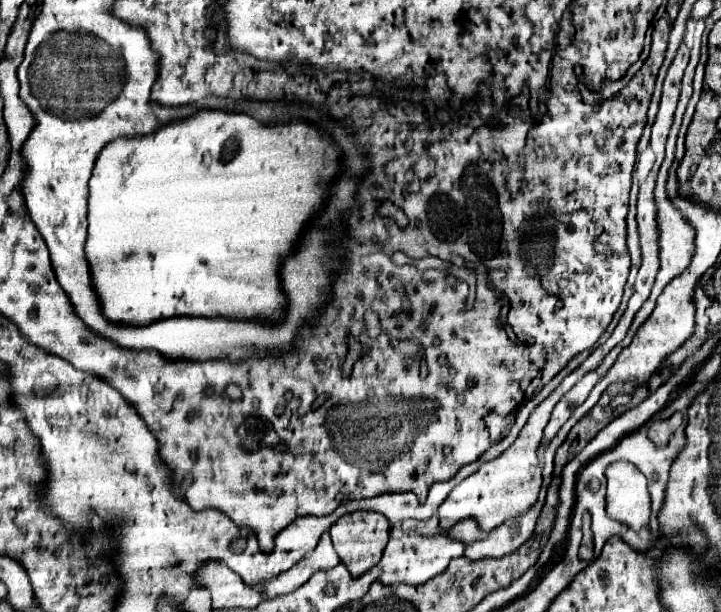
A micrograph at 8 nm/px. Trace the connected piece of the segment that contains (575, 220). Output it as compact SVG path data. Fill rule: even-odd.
M673 5L667 6L666 9L666 27L664 27L664 31L654 31L652 33L652 51L650 51L650 57L646 59L646 63L642 65L642 69L632 77L632 81L618 93L618 95L614 95L612 99L608 99L608 101L604 101L602 105L586 105L582 99L580 99L580 89L576 87L576 85L572 85L572 87L562 87L562 85L558 85L558 83L554 83L554 97L550 97L552 95L552 87L550 87L550 93L548 93L548 99L544 101L544 119L536 119L536 117L532 117L530 115L530 105L528 105L528 101L526 99L522 99L522 97L516 97L516 101L512 101L512 105L506 105L504 109L500 109L500 113L496 113L496 109L492 109L492 105L482 105L480 101L472 101L472 105L466 105L466 107L462 107L460 111L458 111L458 115L434 115L434 117L428 117L428 111L426 111L426 105L424 105L424 101L416 101L416 99L398 99L398 101L394 101L392 97L386 97L386 93L388 91L396 91L396 85L394 83L390 83L390 85L384 85L384 83L376 83L374 85L374 89L372 89L372 93L366 93L366 95L358 95L356 97L356 103L352 103L352 111L348 109L348 107L344 107L344 109L336 109L336 115L338 117L342 117L344 119L344 123L346 125L352 125L352 131L356 133L356 139L358 139L358 143L362 145L362 147L366 147L366 149L372 149L370 153L368 153L368 159L370 159L370 173L368 173L368 177L364 179L364 183L362 183L362 189L360 189L360 195L358 195L358 199L360 199L360 203L364 203L364 209L360 207L360 209L356 209L356 211L352 211L350 213L350 217L348 217L348 239L346 239L346 249L348 249L348 257L346 257L346 267L342 269L342 273L340 273L340 277L336 279L336 283L334 283L334 297L332 297L332 301L330 301L330 305L322 311L322 315L320 315L320 323L318 325L310 325L310 327L304 327L302 329L302 333L300 333L300 337L298 337L298 341L296 341L296 349L298 351L294 351L294 353L290 353L288 357L256 357L256 361L252 361L252 359L248 359L248 361L244 361L246 363L246 371L248 371L248 375L244 377L244 363L222 363L222 361L206 361L206 363L188 363L188 361L166 361L164 359L164 365L162 367L158 367L158 369L154 369L154 371L142 371L142 373L136 373L136 375L124 375L124 377L118 377L116 379L116 383L114 383L114 387L138 409L138 413L142 415L142 419L146 421L146 425L152 429L152 433L158 437L158 441L160 441L160 455L162 455L162 459L166 461L166 465L176 473L176 491L180 493L180 497L184 495L188 501L192 501L192 507L210 507L210 509L218 509L218 511L222 511L224 515L228 515L232 521L236 521L236 525L248 525L250 529L254 529L256 531L256 535L258 535L258 543L260 543L260 549L274 549L274 537L284 529L284 527L288 527L296 517L304 517L304 515L330 515L340 503L344 503L344 501L348 501L348 499L362 499L362 497L374 497L374 495L382 495L382 493L404 493L404 491L412 491L412 493L416 493L418 495L418 499L420 501L424 501L426 499L426 495L428 495L428 491L430 491L430 487L432 487L432 483L438 483L438 481L448 481L448 479L452 479L454 475L456 475L456 471L462 467L462 465L466 465L466 463L472 463L472 461L476 461L490 445L492 445L492 441L490 441L490 431L488 431L488 427L486 427L486 415L490 415L490 413L496 413L496 415L502 415L504 419L508 419L508 417L514 417L516 415L516 411L526 403L526 399L528 399L528 391L530 391L530 385L532 385L532 381L540 375L544 375L546 377L546 371L550 371L550 369L554 369L552 371L552 377L560 371L560 369L564 369L566 367L566 363L574 357L574 355L578 355L578 353L582 353L584 349L588 349L588 347L592 347L596 341L598 341L598 337L606 331L606 327L608 327L608 323L612 321L612 315L616 313L616 309L618 309L618 305L620 305L620 301L622 301L622 291L624 291L624 283L626 283L626 277L628 277L628 271L630 271L630 253L626 251L626 215L628 215L628 193L630 193L630 185L632 185L632 171L634 171L634 161L636 161L636 145L638 145L638 141L640 141L640 137L642 137L642 131L644 131L644 127L646 127L646 123L648 123L648 105L650 105L650 97L652 97L652 93L654 93L654 83L656 83L656 77L658 77L658 71L660 71L660 67L662 67L662 61L664 61L664 53L666 53L666 47L668 47L668 35L670 35L670 27L672 27L672 23L674 23L674 19L676 19L676 13L673 13ZM456 119L458 119L458 123L460 123L460 135L456 135L454 137L454 125L456 125ZM416 159L442 159L442 163L432 163L430 165L430 173L428 175L434 175L434 173L440 173L440 175L434 175L434 177L428 177L426 173L424 173L424 165L416 165ZM374 181L388 181L388 187L384 187L386 191L390 189L390 203L394 205L394 207L398 207L398 209L402 209L406 215L408 215L408 225L406 227L400 227L394 219L390 219L390 217L384 217L382 213L380 213L380 207L382 207L382 201L384 201L384 197L382 195L378 195L376 193L376 189L374 189ZM396 251L404 251L406 255L412 255L412 259L422 259L422 255L424 253L430 253L430 255L434 255L434 257L438 257L438 259L442 259L442 261L450 261L450 263L454 263L456 267L460 267L460 265L464 265L464 263L480 263L480 267L478 267L478 279L482 281L482 283L486 283L488 285L488 289L490 291L478 291L478 295L476 295L476 301L474 301L474 309L476 309L476 313L456 313L456 309L452 309L452 319L448 321L448 315L444 315L444 307L442 307L442 303L440 303L440 307L438 307L438 301L434 303L434 297L418 297L420 295L420 289L418 289L418 281L416 283L400 283L400 267L396 267L394 263L392 263L392 255L396 253ZM380 277L386 277L384 281L390 281L390 283L386 283L384 285L384 289L380 289ZM502 295L506 295L508 297L508 301L510 301L510 311L508 311L508 323L510 323L510 327L514 329L514 333L516 333L516 337L518 337L518 343L514 343L514 341L510 341L508 339L508 335L506 335L506 331L504 331L504 327L502 327L502 321L500 321L500 309L502 309L502 301L500 301L500 297ZM400 303L424 303L428 309L432 309L432 313L436 315L436 311L440 309L442 311L442 315L438 315L438 317L434 317L432 315L432 327L428 325L430 323L430 319L420 319L420 323L426 323L426 327L420 327L420 329L416 329L416 333L418 335L414 335L412 337L412 341L408 343L408 341L404 341L404 347L400 345L402 341L400 341ZM374 305L374 309L378 309L378 305L380 305L380 309L378 309L378 315L380 315L380 327L382 327L382 333L376 337L376 339L370 339L368 335L364 335L362 333L362 327L364 327L364 309L366 307L372 307ZM350 337L352 339L358 339L364 347L366 347L366 355L356 363L356 367L352 369L352 373L350 373L350 377L344 377L342 375L342 365L344 365L344 361L346 361L346 357L348 357L348 351L350 351ZM230 383L236 383L236 385L242 385L244 389L242 389L242 395L238 397L238 399L232 399L230 397L230 407L228 407L228 411L222 411L222 431L204 431L204 433L200 433L200 437L212 437L212 441L210 441L210 449L208 449L208 445L200 451L200 481L198 481L198 471L196 471L196 435L194 435L194 419L196 419L196 401L202 401L202 395L204 395L204 389L226 389ZM246 415L256 415L256 417L260 417L264 423L268 423L270 425L270 429L274 429L276 433L278 433L278 437L280 437L280 441L278 441L278 445L274 445L274 447L260 447L260 449L256 449L256 451L248 451L244 445L242 445L242 441L240 441L240 437L238 437L238 425L242 425L244 423L244 419L246 419Z

